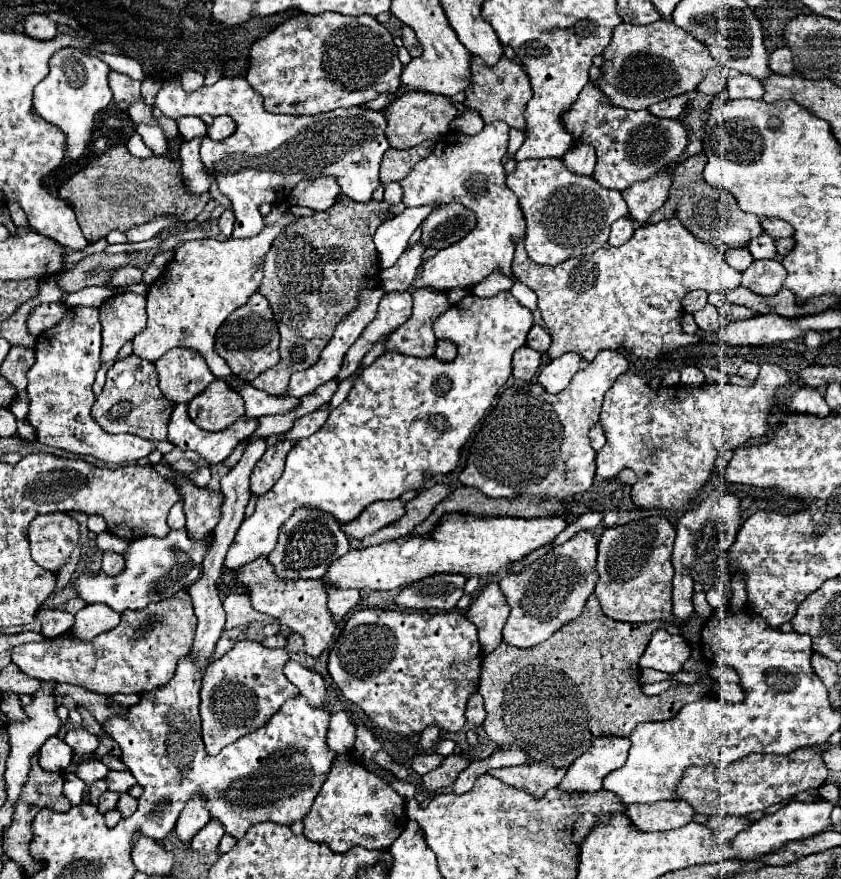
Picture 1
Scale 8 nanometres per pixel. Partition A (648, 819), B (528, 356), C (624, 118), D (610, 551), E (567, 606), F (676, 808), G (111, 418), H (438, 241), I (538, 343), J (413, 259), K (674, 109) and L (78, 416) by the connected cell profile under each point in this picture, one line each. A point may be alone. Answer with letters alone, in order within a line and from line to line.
A F
B
C
D
E
G
H
I
J
K
L

